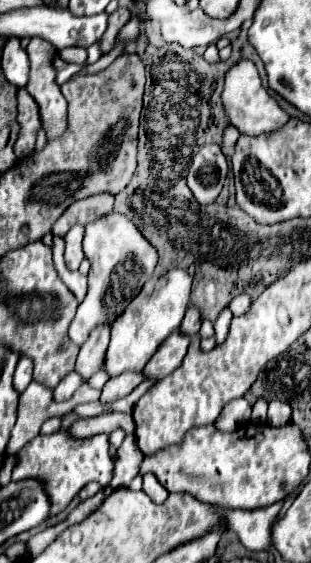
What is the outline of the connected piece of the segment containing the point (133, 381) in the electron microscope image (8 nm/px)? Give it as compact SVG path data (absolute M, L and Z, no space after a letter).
M124 372L120 376L114 376L106 382L102 396L100 396L100 402L114 402L114 400L128 396L144 380L146 378L144 378L142 372Z

